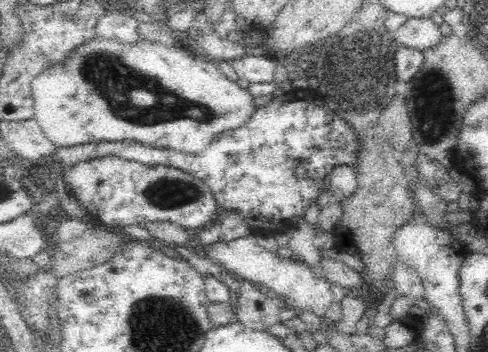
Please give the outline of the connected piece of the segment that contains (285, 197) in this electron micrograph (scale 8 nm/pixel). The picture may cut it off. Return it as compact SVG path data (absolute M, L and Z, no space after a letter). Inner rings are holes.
M277 93L274 99L267 106L257 107L249 122L234 130L227 130L218 133L210 142L210 146L201 154L185 154L173 149L156 148L141 145L133 141L99 142L88 143L75 147L61 147L57 152L48 158L47 161L37 163L37 166L60 166L68 169L75 164L94 160L94 158L119 157L122 160L133 160L146 166L171 166L178 170L183 170L199 181L205 182L212 190L213 196L220 211L237 210L245 215L245 221L251 229L251 234L270 233L272 235L285 234L292 222L297 217L305 215L305 208L313 200L323 195L328 185L329 176L333 170L340 166L355 166L357 164L356 152L359 150L359 137L349 125L349 122L341 119L337 113L331 111L325 100L286 100L282 93ZM295 168L307 170L307 177L297 179L295 177Z

